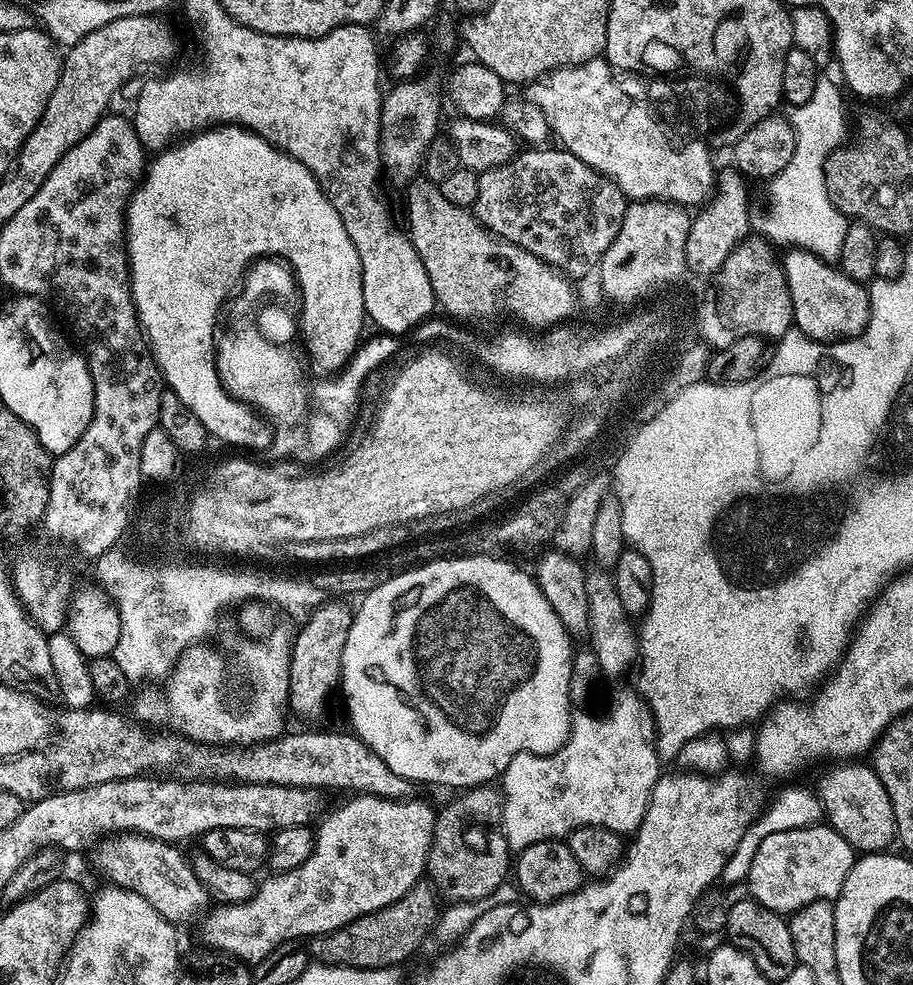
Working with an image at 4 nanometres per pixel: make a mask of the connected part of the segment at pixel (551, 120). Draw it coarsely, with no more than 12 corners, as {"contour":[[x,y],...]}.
{"contour":[[607,59],[557,69],[527,99],[551,135],[629,201],[703,205],[703,139],[624,93]]}

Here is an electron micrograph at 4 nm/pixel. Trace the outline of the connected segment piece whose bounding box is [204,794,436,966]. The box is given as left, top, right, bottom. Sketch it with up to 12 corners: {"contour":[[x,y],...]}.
{"contour":[[353,795],[302,866],[207,913],[255,966],[390,906],[425,875],[436,812]]}

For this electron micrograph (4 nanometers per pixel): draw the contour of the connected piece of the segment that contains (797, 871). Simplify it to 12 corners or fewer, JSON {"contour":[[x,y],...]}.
{"contour":[[831,826],[758,847],[751,899],[781,914],[835,901],[857,853]]}

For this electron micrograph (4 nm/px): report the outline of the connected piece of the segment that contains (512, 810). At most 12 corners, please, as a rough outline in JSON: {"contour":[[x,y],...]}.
{"contour":[[620,688],[556,752],[504,768],[513,853],[582,826],[635,833],[662,756]]}

